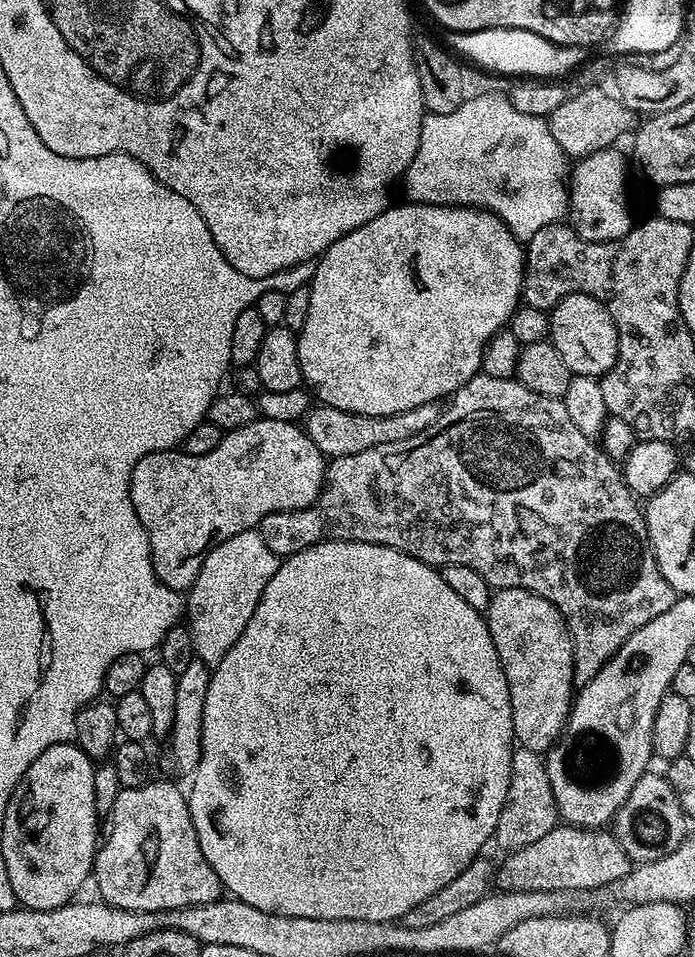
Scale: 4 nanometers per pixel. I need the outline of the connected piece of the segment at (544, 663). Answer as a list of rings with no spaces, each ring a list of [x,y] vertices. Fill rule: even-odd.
[[[502,588],[493,595],[486,619],[510,690],[515,743],[547,753],[559,740],[574,699],[574,650],[564,615],[530,590]]]

